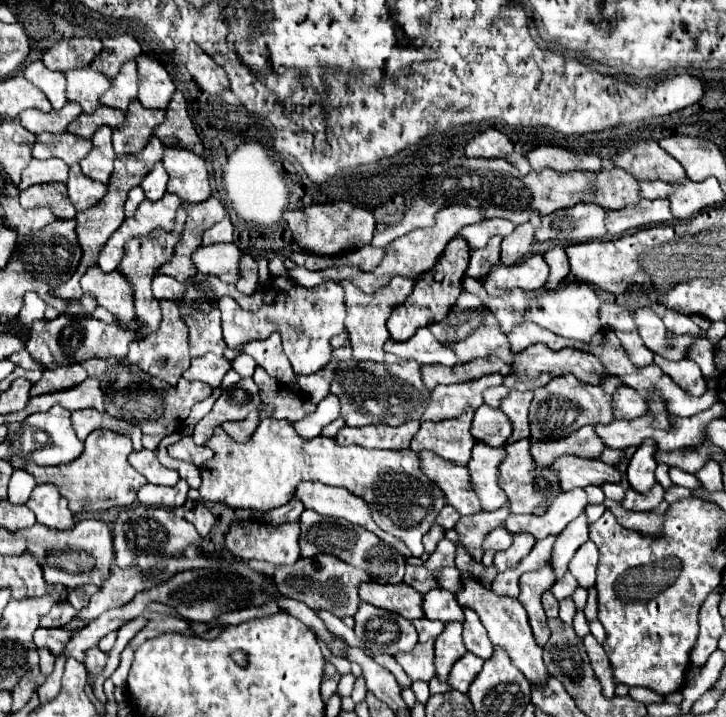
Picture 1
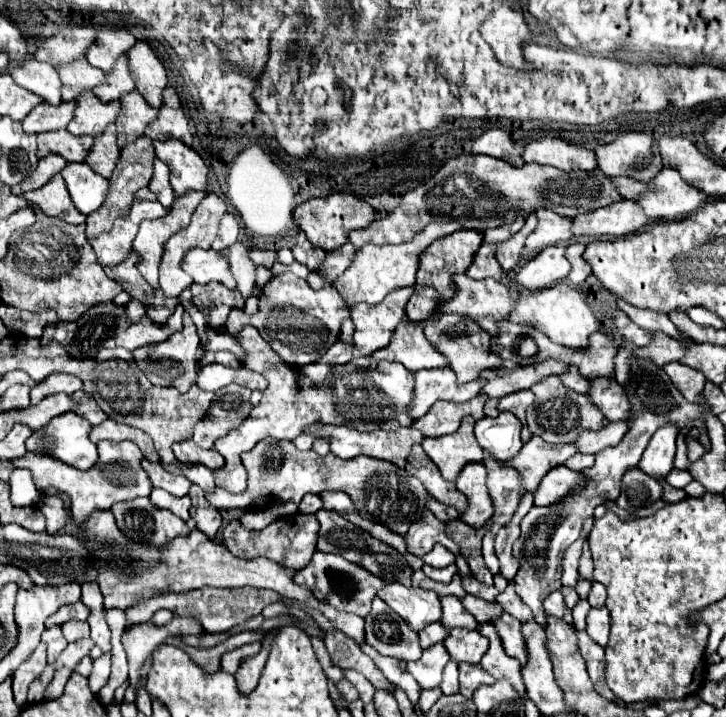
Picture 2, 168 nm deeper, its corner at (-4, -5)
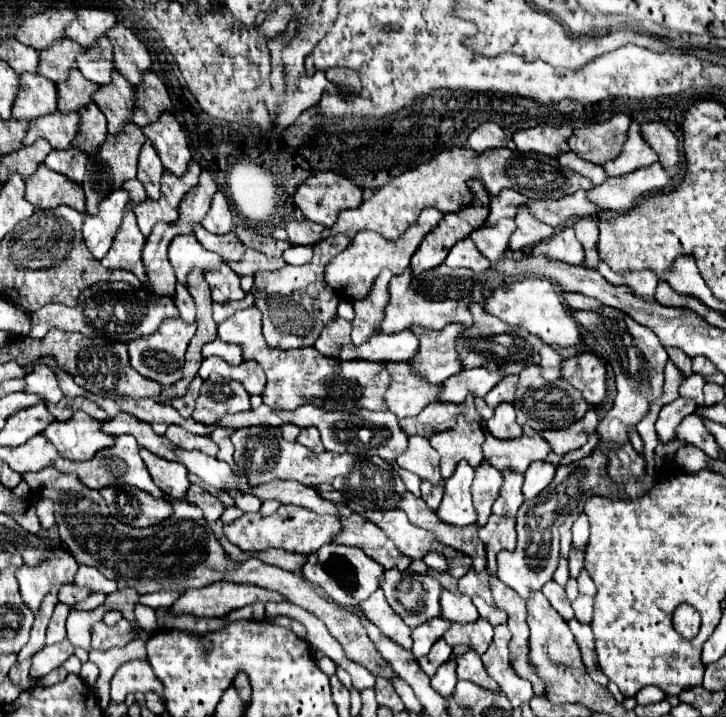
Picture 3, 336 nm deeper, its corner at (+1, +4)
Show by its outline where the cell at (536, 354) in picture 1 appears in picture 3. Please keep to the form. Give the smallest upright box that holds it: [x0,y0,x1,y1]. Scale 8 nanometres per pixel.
[438,369,504,403]

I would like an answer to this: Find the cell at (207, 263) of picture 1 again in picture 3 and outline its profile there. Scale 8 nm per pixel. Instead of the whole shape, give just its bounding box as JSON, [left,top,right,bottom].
[168,235,220,283]

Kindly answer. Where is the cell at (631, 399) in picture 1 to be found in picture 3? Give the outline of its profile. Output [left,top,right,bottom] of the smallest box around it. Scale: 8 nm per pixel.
[562,351,606,405]

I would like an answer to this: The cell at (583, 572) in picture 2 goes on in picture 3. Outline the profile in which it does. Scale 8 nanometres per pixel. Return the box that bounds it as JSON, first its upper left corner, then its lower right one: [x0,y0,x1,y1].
[572,513,588,547]

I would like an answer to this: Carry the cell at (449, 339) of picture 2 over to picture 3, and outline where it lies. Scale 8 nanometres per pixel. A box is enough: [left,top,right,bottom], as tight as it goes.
[408,323,464,385]

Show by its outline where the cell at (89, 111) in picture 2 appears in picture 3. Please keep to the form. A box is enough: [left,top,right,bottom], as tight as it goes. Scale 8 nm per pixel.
[56,69,96,113]

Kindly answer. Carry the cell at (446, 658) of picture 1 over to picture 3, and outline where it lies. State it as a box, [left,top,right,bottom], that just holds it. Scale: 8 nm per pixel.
[444,619,494,655]

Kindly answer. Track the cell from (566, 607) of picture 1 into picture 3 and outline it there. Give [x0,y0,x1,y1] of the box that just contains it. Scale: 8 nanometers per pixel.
[554,555,570,585]

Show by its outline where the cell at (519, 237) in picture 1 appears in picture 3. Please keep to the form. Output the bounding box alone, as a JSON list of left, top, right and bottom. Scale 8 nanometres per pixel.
[470,219,516,263]

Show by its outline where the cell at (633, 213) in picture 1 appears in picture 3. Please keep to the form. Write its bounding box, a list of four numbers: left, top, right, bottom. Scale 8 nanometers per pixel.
[526,191,602,229]

